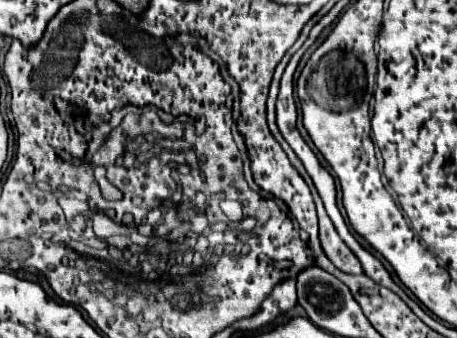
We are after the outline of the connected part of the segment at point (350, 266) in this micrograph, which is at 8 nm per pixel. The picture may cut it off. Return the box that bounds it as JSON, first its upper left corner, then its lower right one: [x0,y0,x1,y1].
[305,179,363,275]

